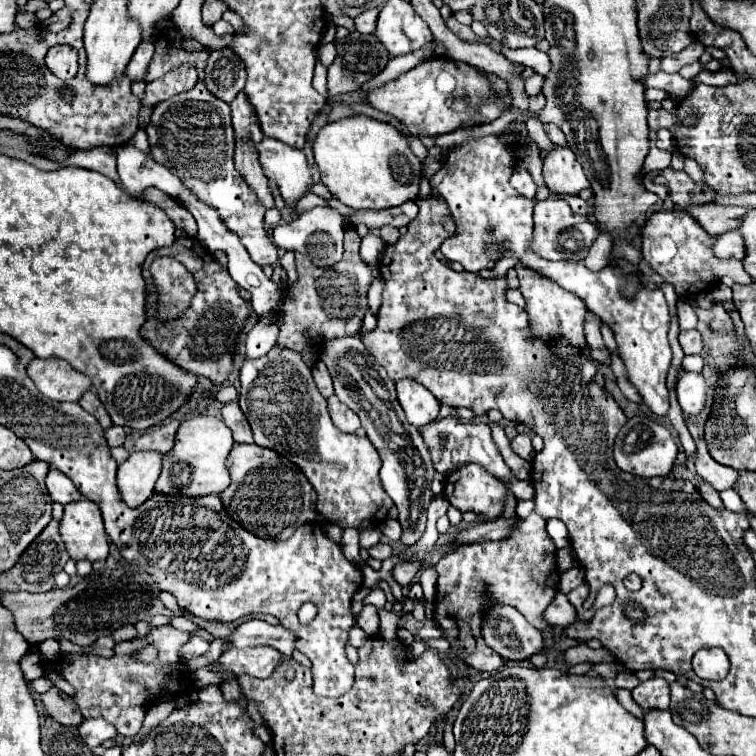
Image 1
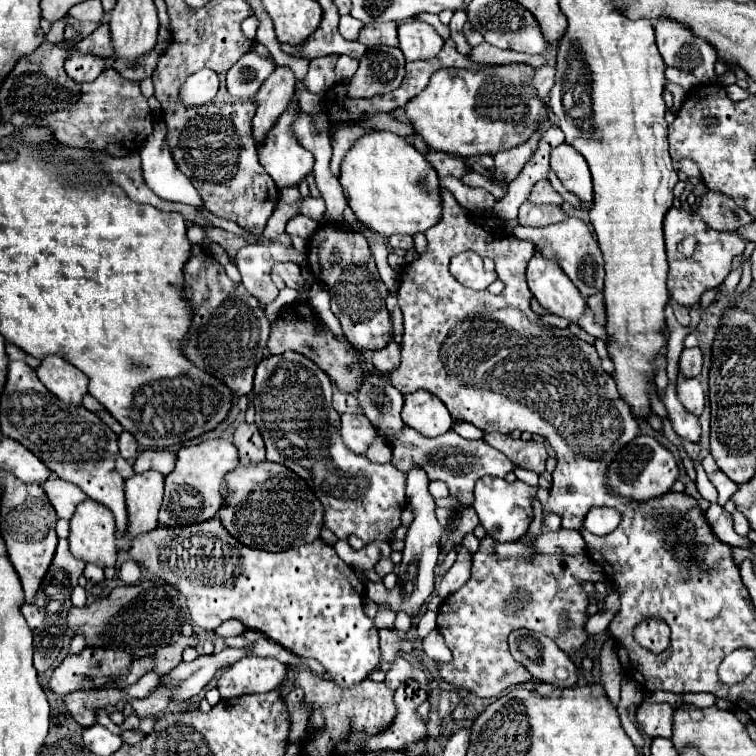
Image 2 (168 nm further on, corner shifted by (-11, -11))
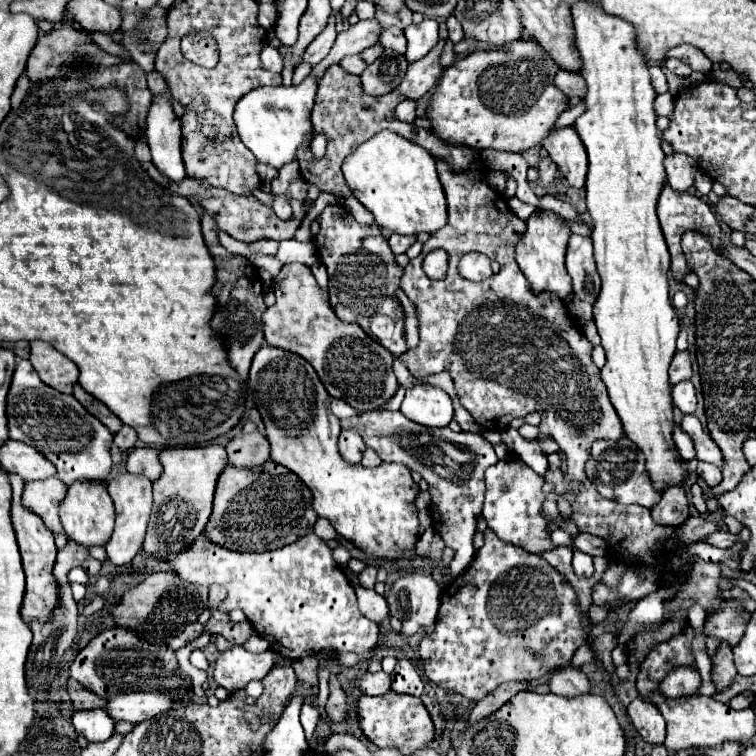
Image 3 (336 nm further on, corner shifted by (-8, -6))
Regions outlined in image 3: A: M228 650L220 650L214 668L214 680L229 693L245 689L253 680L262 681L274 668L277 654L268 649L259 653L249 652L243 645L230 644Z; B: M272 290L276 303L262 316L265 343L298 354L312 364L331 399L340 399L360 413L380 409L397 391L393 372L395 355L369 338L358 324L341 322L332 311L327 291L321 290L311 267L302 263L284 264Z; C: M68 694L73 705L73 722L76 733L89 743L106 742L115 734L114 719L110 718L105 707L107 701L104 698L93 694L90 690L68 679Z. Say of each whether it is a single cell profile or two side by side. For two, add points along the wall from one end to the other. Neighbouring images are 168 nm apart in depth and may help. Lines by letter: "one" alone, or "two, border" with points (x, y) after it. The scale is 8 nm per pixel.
A: one
B: one
C: two, border (104, 709), (97, 707), (94, 709), (77, 709), (75, 711)

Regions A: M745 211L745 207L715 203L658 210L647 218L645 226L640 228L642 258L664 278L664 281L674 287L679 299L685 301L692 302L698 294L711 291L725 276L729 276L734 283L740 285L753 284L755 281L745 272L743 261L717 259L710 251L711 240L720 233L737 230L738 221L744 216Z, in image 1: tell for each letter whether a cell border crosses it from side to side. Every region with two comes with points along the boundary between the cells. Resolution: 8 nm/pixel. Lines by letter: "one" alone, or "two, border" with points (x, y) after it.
A: two, border (680, 209), (683, 209), (709, 235), (714, 237)

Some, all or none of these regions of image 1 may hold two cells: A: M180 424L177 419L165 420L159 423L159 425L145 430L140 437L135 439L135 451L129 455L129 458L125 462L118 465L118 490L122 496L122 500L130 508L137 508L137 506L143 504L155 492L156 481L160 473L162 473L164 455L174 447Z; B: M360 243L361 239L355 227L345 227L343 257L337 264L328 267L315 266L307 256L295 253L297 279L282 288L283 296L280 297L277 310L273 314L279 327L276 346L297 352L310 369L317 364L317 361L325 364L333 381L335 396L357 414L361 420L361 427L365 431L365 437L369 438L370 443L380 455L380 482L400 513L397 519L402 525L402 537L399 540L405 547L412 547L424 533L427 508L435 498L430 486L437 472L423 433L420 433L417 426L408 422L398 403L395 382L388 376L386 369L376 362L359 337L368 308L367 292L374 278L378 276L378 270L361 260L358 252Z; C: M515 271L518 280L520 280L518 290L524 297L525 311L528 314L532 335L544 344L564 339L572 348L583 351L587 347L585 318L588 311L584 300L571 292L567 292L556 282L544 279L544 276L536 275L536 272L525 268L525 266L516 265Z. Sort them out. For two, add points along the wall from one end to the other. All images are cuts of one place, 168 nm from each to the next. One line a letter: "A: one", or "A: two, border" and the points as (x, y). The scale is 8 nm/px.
A: two, border (135, 451), (155, 448), (163, 455)
B: two, border (358, 335), (344, 335), (326, 340), (320, 349), (319, 360)
C: one

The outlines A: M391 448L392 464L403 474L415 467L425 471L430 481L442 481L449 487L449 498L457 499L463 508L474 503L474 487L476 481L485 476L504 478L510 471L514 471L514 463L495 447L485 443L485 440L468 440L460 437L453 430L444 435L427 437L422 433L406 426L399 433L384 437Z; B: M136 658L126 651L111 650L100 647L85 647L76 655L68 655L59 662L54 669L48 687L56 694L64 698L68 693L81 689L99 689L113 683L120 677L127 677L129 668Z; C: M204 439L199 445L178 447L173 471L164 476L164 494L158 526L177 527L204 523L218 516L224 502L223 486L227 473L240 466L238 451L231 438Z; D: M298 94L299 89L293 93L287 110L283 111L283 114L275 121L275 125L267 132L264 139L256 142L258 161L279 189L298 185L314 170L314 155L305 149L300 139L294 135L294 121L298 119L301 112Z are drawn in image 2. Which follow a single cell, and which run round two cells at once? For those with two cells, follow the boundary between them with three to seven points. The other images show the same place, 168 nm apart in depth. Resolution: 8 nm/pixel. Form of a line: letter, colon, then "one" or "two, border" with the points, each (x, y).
A: one
B: one
C: one
D: one

